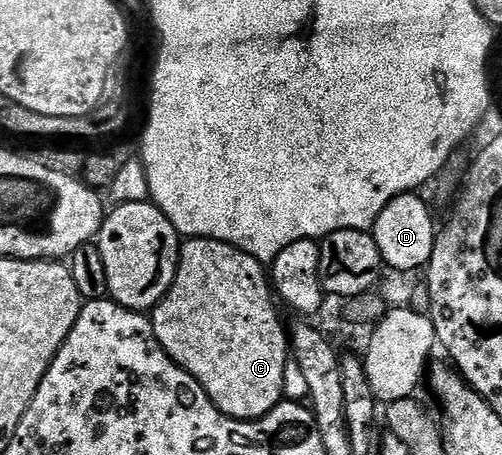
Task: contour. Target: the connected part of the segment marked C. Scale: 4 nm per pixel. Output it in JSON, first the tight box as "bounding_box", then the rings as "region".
{"bounding_box":[152,238,288,422],"region":[[[186,238],[178,252],[178,267],[172,286],[152,311],[154,335],[167,356],[204,388],[221,414],[252,422],[263,418],[284,398],[284,374],[288,361],[288,330],[274,307],[272,282],[263,263],[227,242],[211,238]]]}

